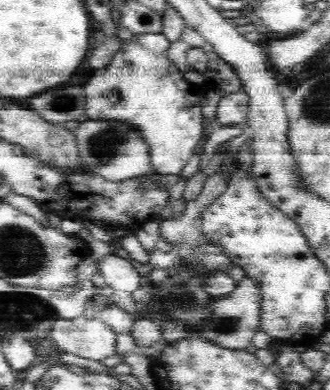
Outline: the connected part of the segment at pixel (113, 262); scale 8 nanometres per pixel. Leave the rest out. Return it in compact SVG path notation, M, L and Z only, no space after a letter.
M109 253L98 264L107 284L115 290L134 293L141 286L141 276L131 265L131 260Z

